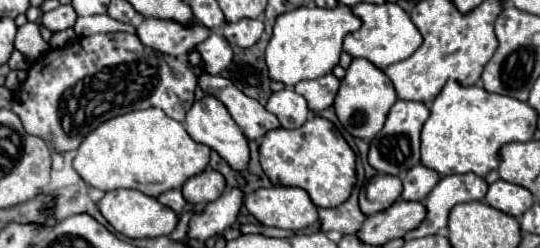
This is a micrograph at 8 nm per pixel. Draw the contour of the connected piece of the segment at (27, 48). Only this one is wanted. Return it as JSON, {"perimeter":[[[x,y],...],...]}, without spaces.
{"perimeter":[[[26,22],[24,26],[18,28],[16,50],[20,50],[24,56],[28,56],[34,62],[50,50],[50,46],[42,40],[40,26],[36,22]]]}

